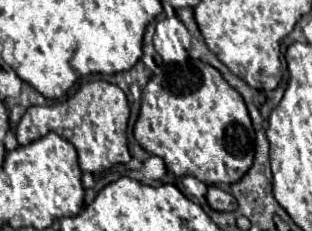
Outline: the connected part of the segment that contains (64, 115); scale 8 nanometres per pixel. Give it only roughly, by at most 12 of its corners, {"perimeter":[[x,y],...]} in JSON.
{"perimeter":[[104,80],[30,106],[18,144],[56,132],[82,172],[130,162],[126,94]]}

